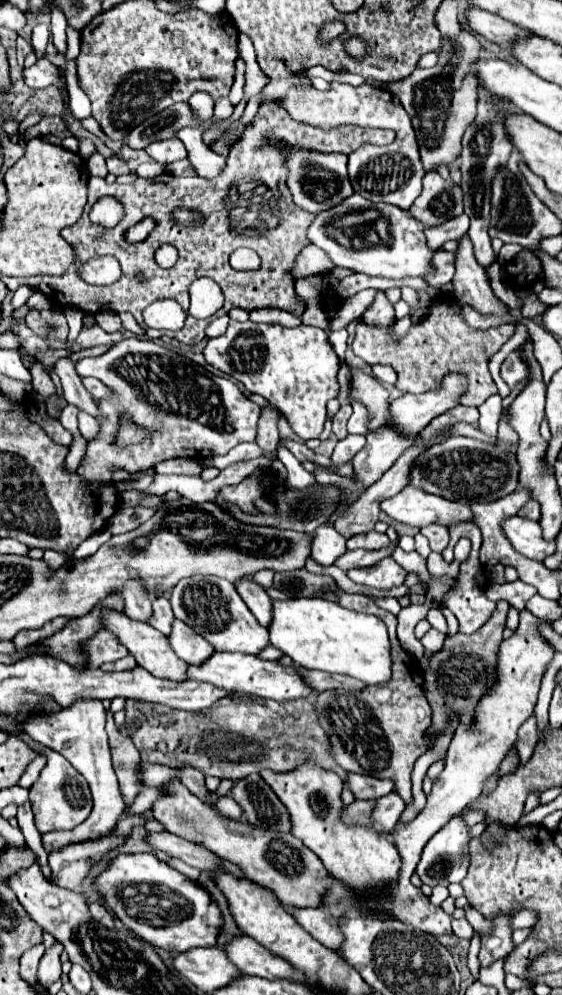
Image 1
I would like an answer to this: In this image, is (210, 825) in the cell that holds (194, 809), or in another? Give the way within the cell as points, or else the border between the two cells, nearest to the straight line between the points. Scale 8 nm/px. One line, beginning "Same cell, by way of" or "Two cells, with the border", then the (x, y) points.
Same cell, by way of (200, 820)

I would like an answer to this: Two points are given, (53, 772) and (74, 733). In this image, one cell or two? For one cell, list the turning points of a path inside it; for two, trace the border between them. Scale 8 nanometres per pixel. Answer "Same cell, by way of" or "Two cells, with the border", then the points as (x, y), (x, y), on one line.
Two cells, with the border (46, 746), (64, 756), (77, 771)

